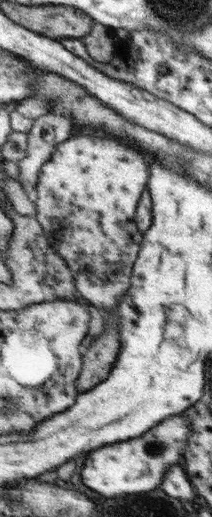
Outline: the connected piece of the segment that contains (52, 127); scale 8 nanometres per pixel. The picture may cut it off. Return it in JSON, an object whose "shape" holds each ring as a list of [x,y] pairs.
{"shape":[[[50,112],[47,115],[41,116],[40,119],[34,120],[33,126],[29,131],[30,137],[28,138],[29,149],[27,157],[19,162],[19,172],[21,172],[21,175],[19,175],[18,180],[31,198],[37,192],[40,170],[43,165],[53,157],[57,145],[63,143],[63,141],[67,141],[73,135],[73,129],[75,129],[71,116],[63,116],[61,114],[55,114],[55,112]]]}

